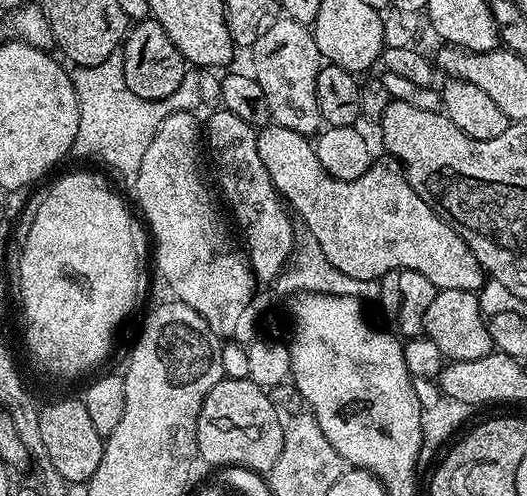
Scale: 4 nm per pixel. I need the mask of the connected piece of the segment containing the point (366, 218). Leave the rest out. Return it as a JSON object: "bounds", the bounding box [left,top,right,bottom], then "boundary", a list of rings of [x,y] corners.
{"bounds":[258,125,484,293],"boundary":[[[277,125],[261,128],[258,131],[258,148],[260,161],[264,161],[264,169],[268,169],[274,188],[292,208],[293,214],[306,222],[308,235],[320,243],[325,257],[341,272],[349,277],[381,280],[389,271],[412,269],[416,273],[424,273],[424,277],[428,277],[428,281],[432,281],[432,285],[440,291],[464,289],[476,293],[482,288],[484,272],[480,261],[476,261],[472,249],[468,249],[466,242],[450,228],[450,224],[436,215],[414,192],[397,159],[375,158],[364,177],[356,177],[356,181],[340,181],[332,178],[324,165],[320,165],[313,142],[292,129]]]}

